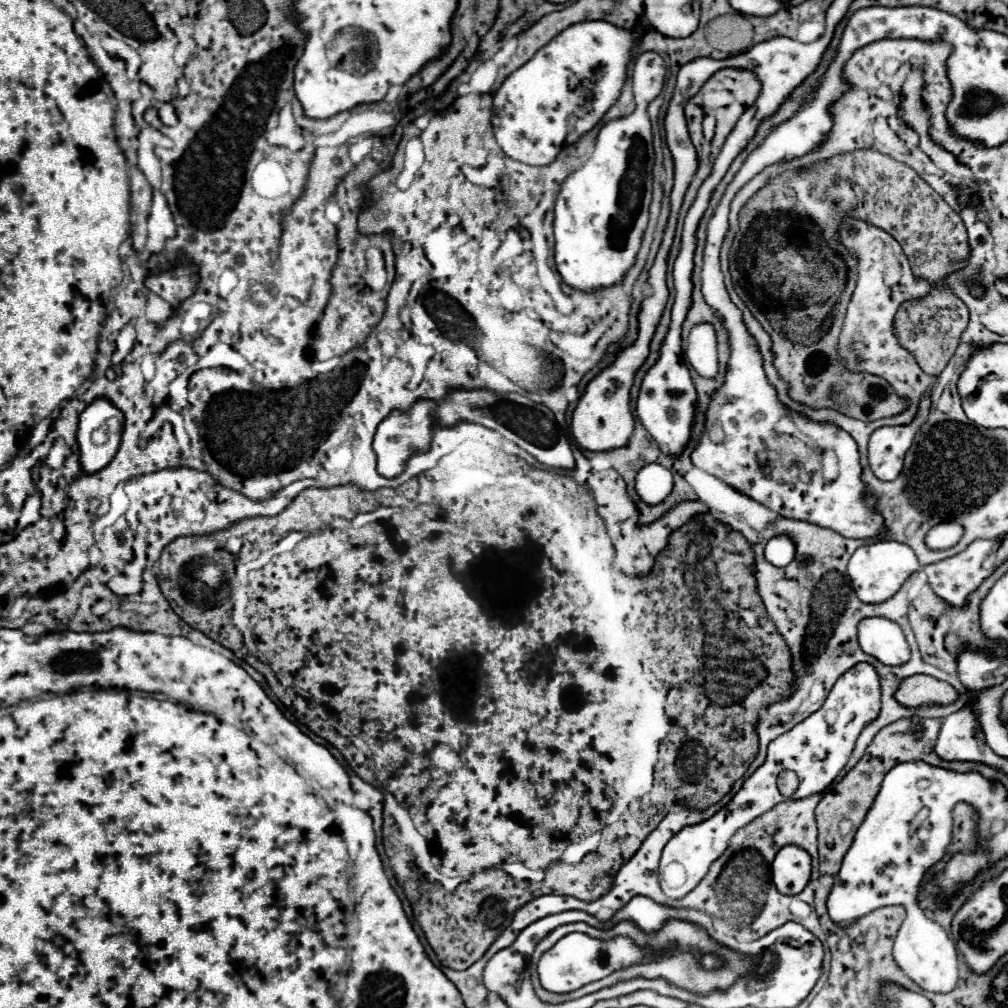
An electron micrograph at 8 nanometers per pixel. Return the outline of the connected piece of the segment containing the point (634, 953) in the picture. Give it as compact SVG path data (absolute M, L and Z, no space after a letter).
M573 932L567 934L565 938L561 938L551 950L547 950L537 966L539 972L539 980L541 986L549 992L555 994L565 994L565 992L573 992L589 982L601 980L609 974L613 974L615 970L623 970L635 964L649 964L651 960L659 960L661 952L655 952L649 946L637 946L631 938L627 936L615 936L611 940L597 940L589 934L581 934L581 932Z

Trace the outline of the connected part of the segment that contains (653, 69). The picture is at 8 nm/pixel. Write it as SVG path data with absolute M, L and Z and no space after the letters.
M643 52L635 60L633 68L633 94L636 108L631 116L607 122L597 136L597 146L593 156L575 170L563 184L555 204L555 262L557 270L565 284L577 290L595 290L601 286L611 286L623 278L627 268L635 262L635 254L641 246L643 232L649 220L649 202L651 202L651 182L653 182L653 136L651 122L647 113L649 103L654 100L665 82L665 62L655 52Z

